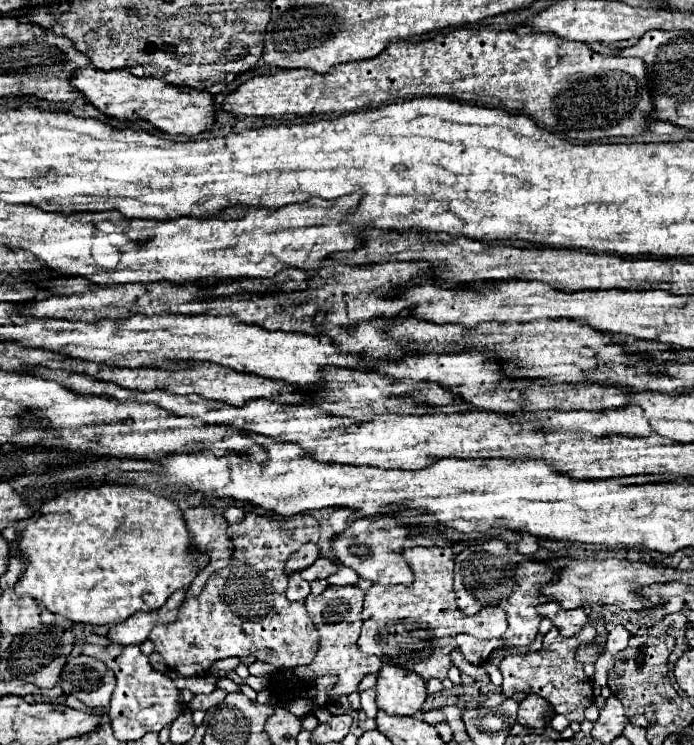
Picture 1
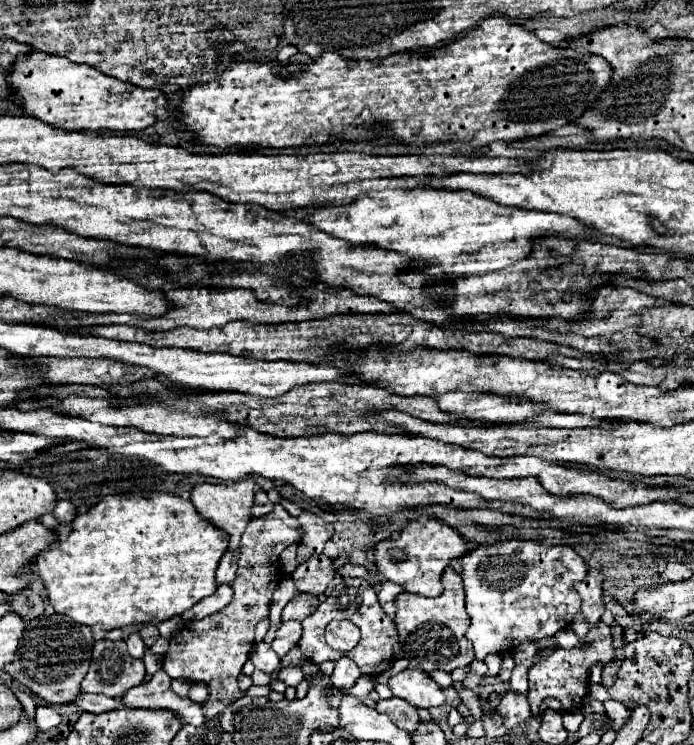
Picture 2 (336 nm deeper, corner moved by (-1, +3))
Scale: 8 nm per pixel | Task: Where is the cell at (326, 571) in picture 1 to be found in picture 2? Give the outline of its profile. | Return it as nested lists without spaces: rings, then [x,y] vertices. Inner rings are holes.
[[[318,554],[318,556],[312,556],[308,562],[300,564],[292,572],[292,580],[298,592],[320,596],[326,590],[326,586],[332,582],[334,574],[336,570],[332,566],[332,560],[326,558],[324,554]]]

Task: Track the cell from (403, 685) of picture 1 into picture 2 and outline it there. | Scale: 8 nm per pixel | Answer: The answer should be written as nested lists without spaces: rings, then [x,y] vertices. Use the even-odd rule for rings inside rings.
[[[404,670],[388,682],[394,696],[410,702],[416,708],[434,708],[444,704],[442,688],[420,670]]]

